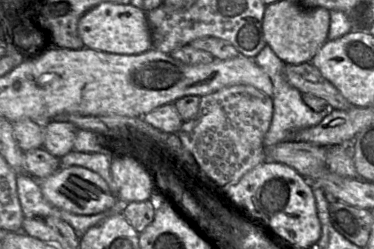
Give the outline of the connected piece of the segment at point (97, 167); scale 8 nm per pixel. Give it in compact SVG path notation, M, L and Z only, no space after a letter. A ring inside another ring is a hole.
M71 151L59 158L61 167L80 166L99 174L116 194L116 185L111 175L112 158L105 151L97 153Z

